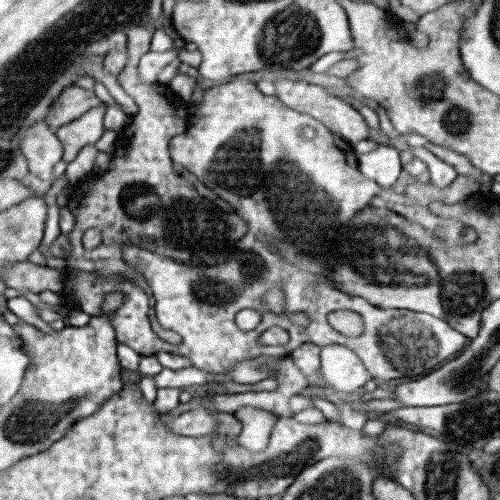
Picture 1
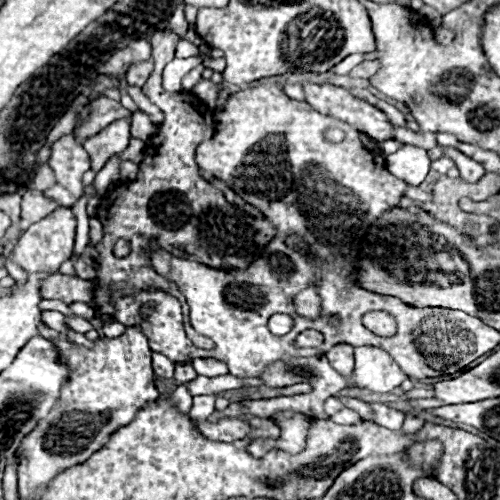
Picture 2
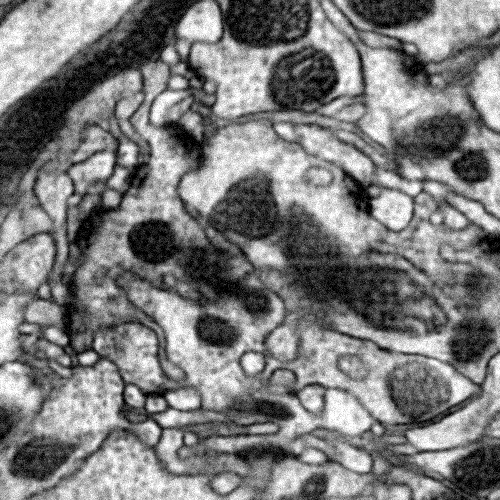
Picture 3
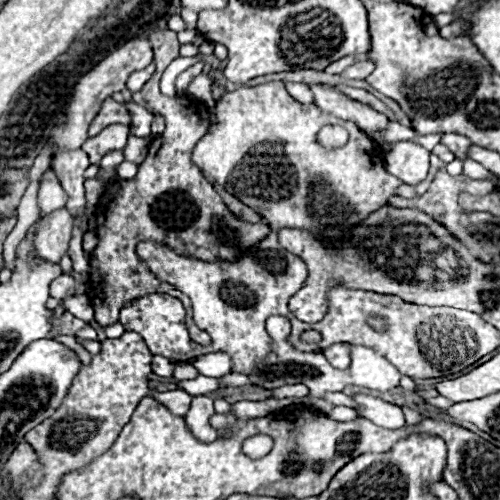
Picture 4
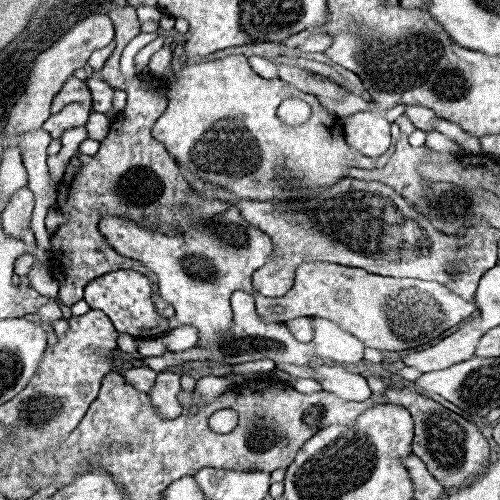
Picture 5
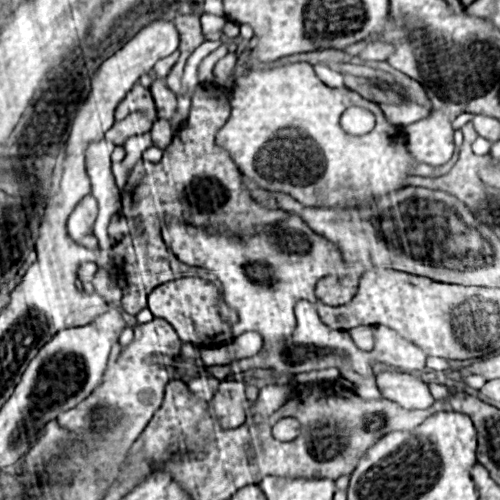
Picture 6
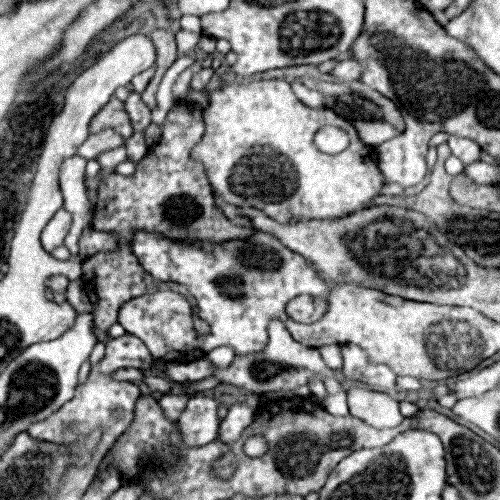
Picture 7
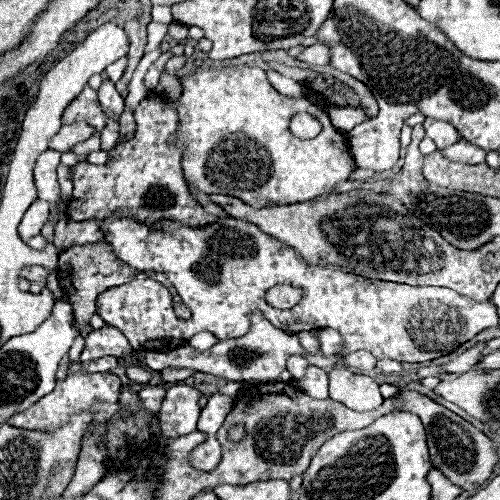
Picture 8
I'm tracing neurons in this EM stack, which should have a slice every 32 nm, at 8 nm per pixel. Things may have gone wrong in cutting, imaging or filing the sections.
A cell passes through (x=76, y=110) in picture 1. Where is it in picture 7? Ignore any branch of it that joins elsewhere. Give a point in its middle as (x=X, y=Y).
(x=114, y=116)

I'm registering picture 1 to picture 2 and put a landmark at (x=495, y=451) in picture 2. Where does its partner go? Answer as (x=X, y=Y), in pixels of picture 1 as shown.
(x=457, y=455)

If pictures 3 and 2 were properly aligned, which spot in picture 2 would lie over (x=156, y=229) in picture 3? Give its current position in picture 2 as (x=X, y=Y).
(x=174, y=197)

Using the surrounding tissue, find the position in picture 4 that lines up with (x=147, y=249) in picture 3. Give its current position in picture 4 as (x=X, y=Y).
(x=166, y=218)

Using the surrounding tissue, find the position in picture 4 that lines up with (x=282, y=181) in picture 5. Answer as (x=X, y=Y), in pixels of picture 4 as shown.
(x=319, y=207)

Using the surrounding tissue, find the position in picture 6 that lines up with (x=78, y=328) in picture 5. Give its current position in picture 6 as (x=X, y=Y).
(x=142, y=336)

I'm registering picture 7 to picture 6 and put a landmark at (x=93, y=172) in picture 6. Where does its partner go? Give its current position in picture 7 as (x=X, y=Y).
(x=67, y=186)

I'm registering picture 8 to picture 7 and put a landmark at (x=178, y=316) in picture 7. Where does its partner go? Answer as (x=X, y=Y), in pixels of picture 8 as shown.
(x=157, y=305)

